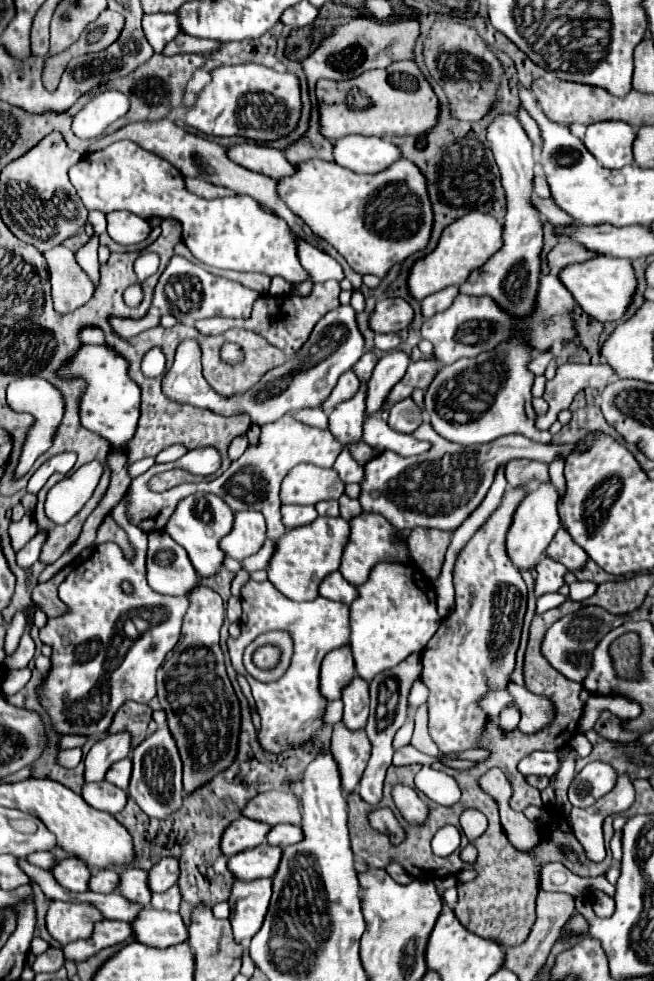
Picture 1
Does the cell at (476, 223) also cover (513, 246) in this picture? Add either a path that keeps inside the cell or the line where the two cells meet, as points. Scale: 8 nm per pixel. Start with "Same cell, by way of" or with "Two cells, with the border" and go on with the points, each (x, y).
Two cells, with the border (459, 287), (460, 284), (463, 284), (468, 279), (473, 269), (482, 267), (482, 264), (485, 264), (502, 247), (502, 224)

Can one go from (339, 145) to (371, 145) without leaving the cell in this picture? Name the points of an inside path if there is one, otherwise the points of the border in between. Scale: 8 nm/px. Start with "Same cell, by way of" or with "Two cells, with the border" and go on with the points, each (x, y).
Same cell, by way of (355, 146)

